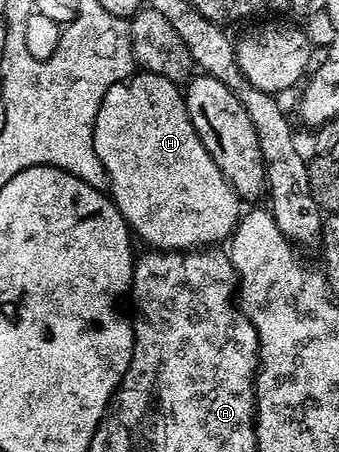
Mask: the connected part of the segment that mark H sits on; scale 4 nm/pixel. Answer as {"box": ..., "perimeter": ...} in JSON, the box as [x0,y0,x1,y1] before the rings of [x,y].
{"box":[93,72,241,252],"perimeter":[[[135,72],[132,73],[131,77],[113,84],[113,88],[109,88],[109,92],[105,92],[105,96],[101,100],[101,108],[97,112],[97,120],[93,128],[93,148],[97,152],[97,156],[107,173],[110,197],[113,199],[115,207],[121,212],[121,216],[127,221],[132,235],[138,241],[140,238],[141,241],[148,242],[146,244],[148,247],[156,250],[186,252],[200,248],[211,248],[216,244],[226,243],[231,235],[234,234],[235,226],[239,223],[241,217],[241,209],[239,210],[241,199],[236,194],[235,189],[225,180],[221,168],[217,168],[217,164],[213,164],[213,156],[209,156],[205,144],[201,144],[201,136],[197,136],[197,132],[189,120],[187,103],[184,95],[181,93],[180,87],[176,83],[170,82],[165,76]]]}

